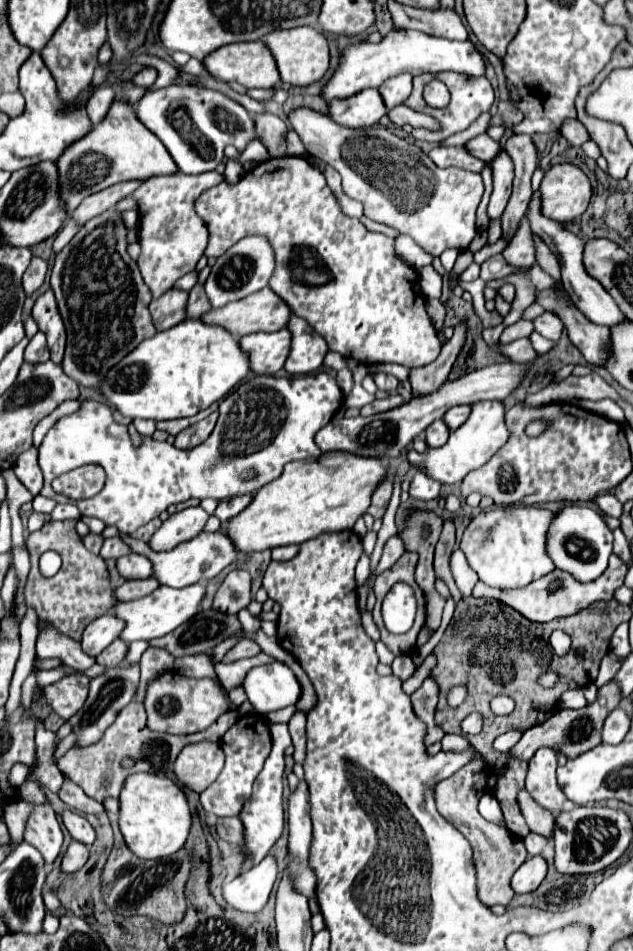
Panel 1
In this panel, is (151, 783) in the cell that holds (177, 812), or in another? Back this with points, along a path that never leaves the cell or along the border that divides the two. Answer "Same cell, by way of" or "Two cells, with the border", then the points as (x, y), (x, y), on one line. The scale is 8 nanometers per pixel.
Same cell, by way of (163, 800)

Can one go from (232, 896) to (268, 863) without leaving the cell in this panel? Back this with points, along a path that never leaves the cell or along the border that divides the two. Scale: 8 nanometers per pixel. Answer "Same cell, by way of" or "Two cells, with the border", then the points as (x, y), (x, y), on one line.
Same cell, by way of (253, 886)

